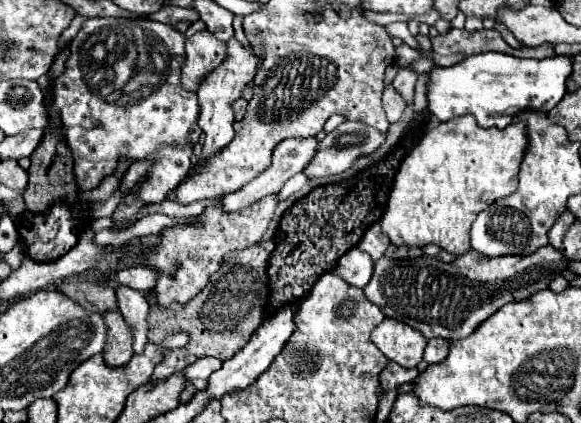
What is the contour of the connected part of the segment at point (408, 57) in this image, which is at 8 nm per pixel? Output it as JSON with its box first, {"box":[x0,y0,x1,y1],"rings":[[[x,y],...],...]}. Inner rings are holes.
{"box":[394,44,420,66],"rings":[[[402,44],[400,48],[396,48],[396,58],[394,58],[396,64],[402,64],[404,66],[404,64],[412,64],[416,60],[420,60],[420,54],[412,46]]]}

